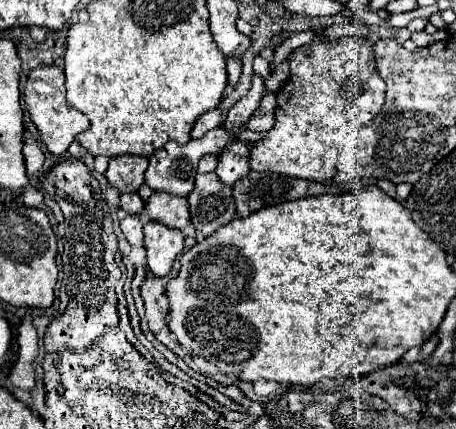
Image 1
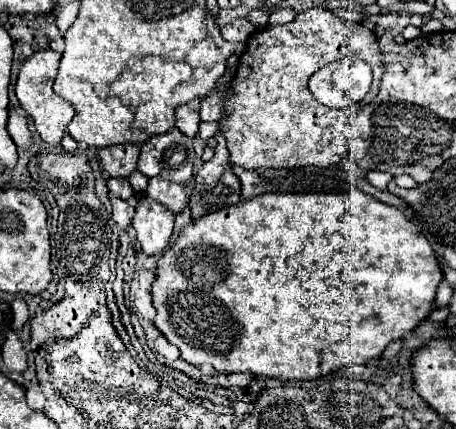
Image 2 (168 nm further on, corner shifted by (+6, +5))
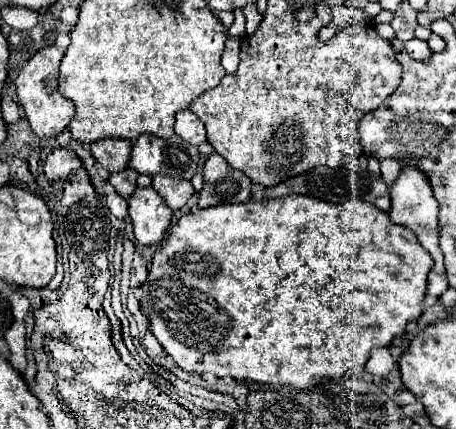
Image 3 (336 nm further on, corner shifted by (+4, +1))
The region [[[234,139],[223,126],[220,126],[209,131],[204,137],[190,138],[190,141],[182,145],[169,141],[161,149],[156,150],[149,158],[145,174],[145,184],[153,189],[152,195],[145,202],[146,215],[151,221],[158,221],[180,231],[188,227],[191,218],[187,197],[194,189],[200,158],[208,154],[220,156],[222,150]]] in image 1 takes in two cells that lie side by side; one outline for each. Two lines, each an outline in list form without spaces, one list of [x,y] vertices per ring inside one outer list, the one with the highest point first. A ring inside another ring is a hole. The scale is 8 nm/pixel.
[[[220,126],[209,131],[204,137],[190,138],[190,141],[182,145],[174,141],[167,142],[150,156],[145,174],[145,184],[153,191],[164,191],[187,198],[195,186],[200,158],[208,154],[220,156],[222,150],[234,139],[223,126]]]
[[[153,191],[145,202],[146,215],[172,229],[183,231],[191,223],[188,199],[164,191]]]

